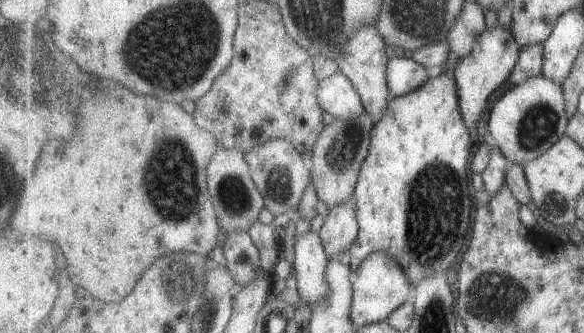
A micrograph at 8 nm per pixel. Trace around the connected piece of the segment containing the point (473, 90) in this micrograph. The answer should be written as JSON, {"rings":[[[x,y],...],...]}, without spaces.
{"rings":[[[497,23],[491,29],[486,29],[473,44],[473,51],[464,58],[456,61],[454,75],[458,83],[459,105],[463,119],[467,127],[473,127],[479,123],[479,119],[485,115],[489,97],[510,79],[520,58],[520,45],[514,38],[511,27],[503,29]]]}

